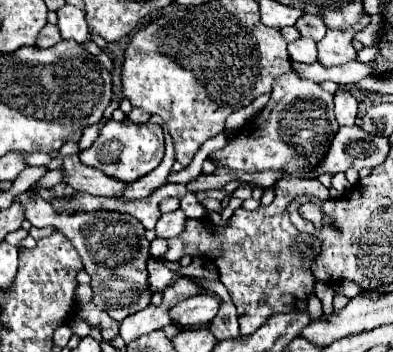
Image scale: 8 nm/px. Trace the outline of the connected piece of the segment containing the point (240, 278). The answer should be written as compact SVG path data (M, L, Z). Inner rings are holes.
M282 178L276 184L276 198L270 206L260 206L258 210L248 211L238 208L228 224L212 224L208 222L208 234L202 234L198 248L200 256L214 260L220 272L220 282L228 288L232 302L238 308L238 322L242 334L256 332L272 314L288 312L294 308L294 298L306 300L310 292L314 292L314 276L310 272L312 258L300 260L296 252L290 250L298 230L292 226L290 216L286 212L292 196L308 194L320 200L328 200L328 188L318 180L308 178Z

